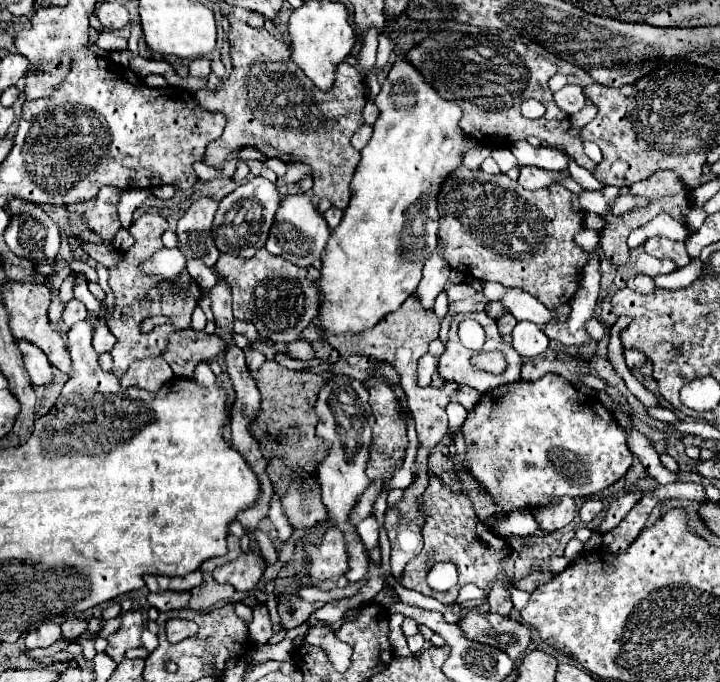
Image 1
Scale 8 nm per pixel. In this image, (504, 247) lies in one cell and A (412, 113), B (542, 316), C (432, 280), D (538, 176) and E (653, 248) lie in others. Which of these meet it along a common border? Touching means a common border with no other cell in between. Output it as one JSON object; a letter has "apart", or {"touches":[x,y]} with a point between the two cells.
{"A":{"touches":[437,200]},"B":{"touches":[524,290]},"C":{"touches":[443,252]},"D":{"touches":[535,189]},"E":"apart"}

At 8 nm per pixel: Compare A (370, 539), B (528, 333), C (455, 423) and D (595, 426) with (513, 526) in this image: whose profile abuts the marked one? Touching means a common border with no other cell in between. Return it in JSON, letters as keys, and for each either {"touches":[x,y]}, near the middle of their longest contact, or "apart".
{"A":"apart","B":"apart","C":"apart","D":{"touches":[517,509]}}

